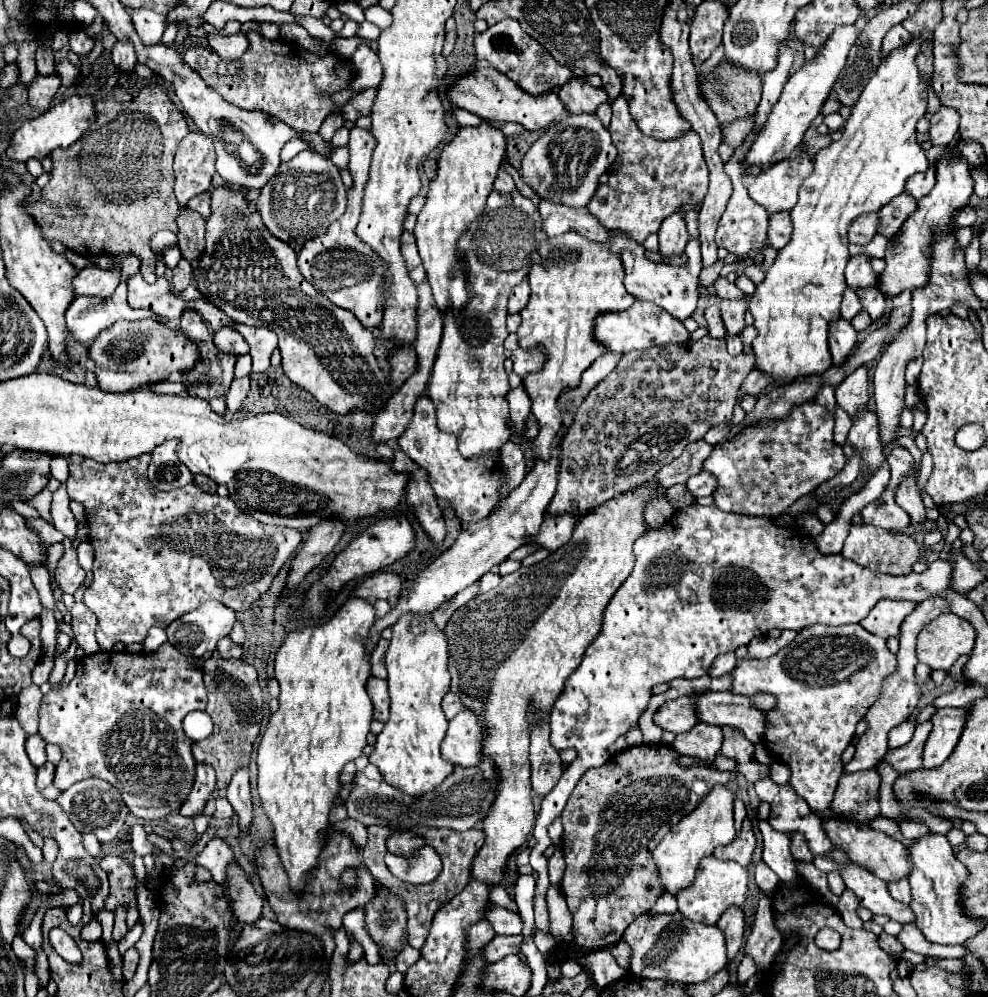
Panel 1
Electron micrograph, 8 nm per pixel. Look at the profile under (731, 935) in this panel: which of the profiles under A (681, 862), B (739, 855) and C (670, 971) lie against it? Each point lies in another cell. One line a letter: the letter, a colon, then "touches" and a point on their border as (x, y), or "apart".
A: apart
B: apart
C: touches (725, 941)

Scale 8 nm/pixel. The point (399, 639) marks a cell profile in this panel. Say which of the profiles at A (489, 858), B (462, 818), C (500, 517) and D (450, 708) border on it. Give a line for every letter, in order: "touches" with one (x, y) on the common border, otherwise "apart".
A: touches (447, 658)
B: touches (400, 789)
C: touches (410, 612)
D: touches (442, 707)

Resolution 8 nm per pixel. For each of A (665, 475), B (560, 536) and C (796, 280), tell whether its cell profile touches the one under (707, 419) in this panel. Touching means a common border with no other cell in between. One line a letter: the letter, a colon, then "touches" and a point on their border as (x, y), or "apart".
A: touches (676, 457)
B: touches (564, 513)
C: touches (755, 359)

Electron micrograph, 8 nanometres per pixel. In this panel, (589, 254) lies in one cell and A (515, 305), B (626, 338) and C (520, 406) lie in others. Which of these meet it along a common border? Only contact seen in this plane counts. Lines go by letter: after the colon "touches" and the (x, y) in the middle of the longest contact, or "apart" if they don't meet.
A: touches (529, 296)
B: touches (601, 314)
C: touches (529, 396)

